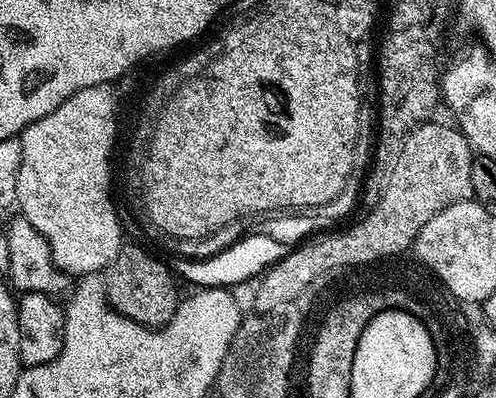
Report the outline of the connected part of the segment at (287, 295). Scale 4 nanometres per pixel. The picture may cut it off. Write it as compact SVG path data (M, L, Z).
M436 122L421 123L410 132L412 139L408 139L408 147L404 147L404 159L400 159L400 167L396 167L396 175L392 176L387 195L384 195L383 203L380 203L367 222L353 222L341 231L325 230L323 233L313 234L299 245L293 246L288 255L259 276L256 283L260 283L256 287L257 312L267 312L290 301L305 288L308 280L325 268L373 259L376 255L398 251L404 244L415 243L422 225L426 225L430 217L438 217L442 209L473 198L472 146L468 144L468 138L461 133L459 127L451 122Z

